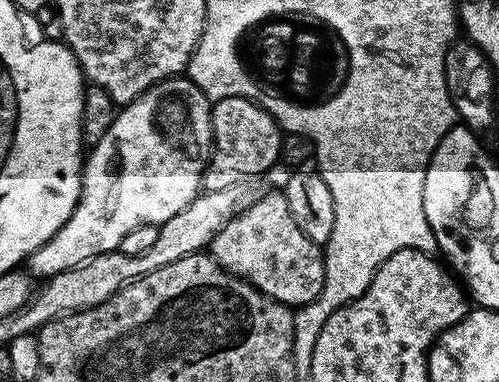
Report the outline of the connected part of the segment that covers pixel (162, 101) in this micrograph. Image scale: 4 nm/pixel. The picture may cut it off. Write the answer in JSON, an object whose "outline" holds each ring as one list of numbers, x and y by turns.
{"outline":[[186,77,162,79,126,104,116,114,113,125,109,125,109,133,105,133,105,137,101,137,101,141,97,141,86,156,79,200,69,221,65,221,65,225,53,233,48,243,27,256,26,270,35,277,50,277,80,267,101,253,119,250,129,229,137,229,137,225,142,223,158,225,181,213,181,209,185,209,185,205,192,203,195,196,200,194,203,172,207,170,207,160,213,154,212,106,212,100,207,99,194,81]]}

